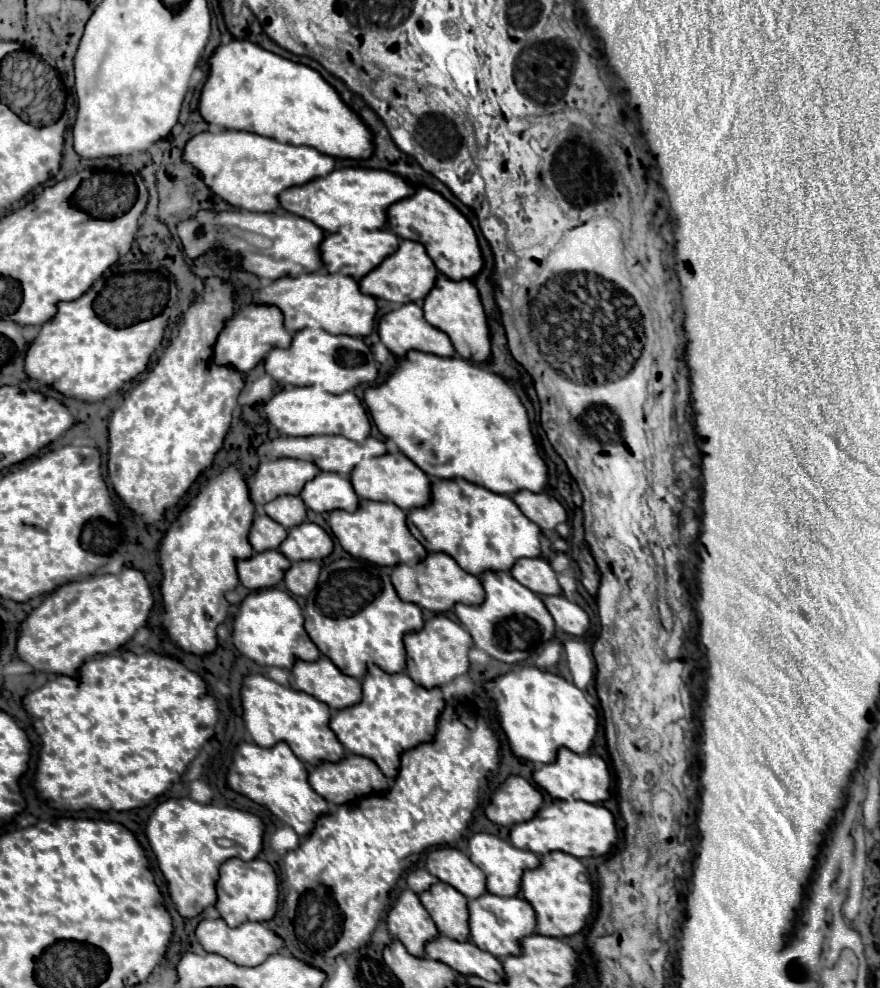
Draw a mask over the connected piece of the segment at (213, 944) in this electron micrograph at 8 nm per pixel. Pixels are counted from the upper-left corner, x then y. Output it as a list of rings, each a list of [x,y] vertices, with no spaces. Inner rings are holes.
[[[222,918],[216,920],[202,920],[196,928],[196,938],[202,944],[206,952],[224,956],[226,960],[238,964],[238,966],[258,966],[262,964],[270,954],[276,954],[282,948],[282,938],[276,936],[270,928],[262,926],[260,922],[246,922],[248,926],[240,924],[238,928],[230,928]]]

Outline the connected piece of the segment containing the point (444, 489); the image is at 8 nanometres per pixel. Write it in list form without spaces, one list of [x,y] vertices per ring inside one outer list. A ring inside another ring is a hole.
[[[464,478],[434,480],[428,504],[408,510],[406,520],[412,536],[428,552],[446,552],[474,576],[484,570],[510,570],[518,558],[540,556],[540,528],[520,512],[514,500]]]

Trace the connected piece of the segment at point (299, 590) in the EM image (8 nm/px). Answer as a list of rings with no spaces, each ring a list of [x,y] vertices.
[[[304,560],[304,562],[294,562],[288,572],[286,572],[286,588],[296,594],[296,596],[306,596],[312,592],[312,588],[316,586],[318,580],[318,572],[320,566],[316,562]]]

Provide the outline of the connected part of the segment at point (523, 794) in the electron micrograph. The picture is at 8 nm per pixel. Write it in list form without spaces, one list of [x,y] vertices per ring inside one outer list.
[[[508,776],[492,794],[484,814],[500,826],[514,826],[530,820],[542,804],[542,792],[522,776]]]

